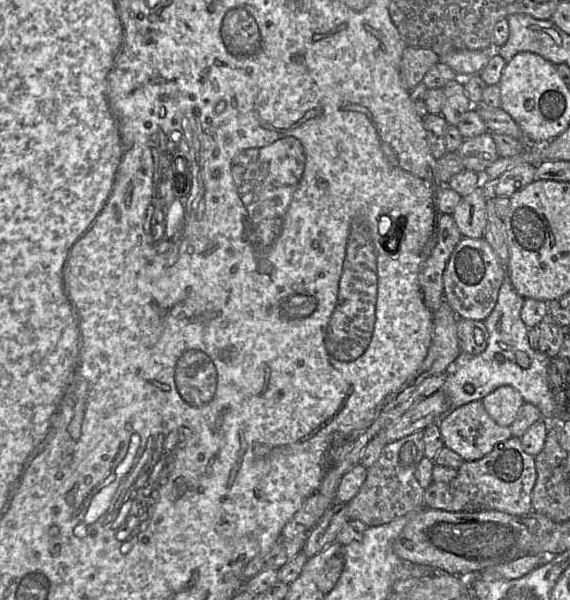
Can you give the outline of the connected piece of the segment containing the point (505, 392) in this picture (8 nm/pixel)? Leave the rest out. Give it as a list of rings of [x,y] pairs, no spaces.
[[[509,385],[495,389],[482,399],[485,410],[500,426],[510,427],[524,404],[521,394]]]

